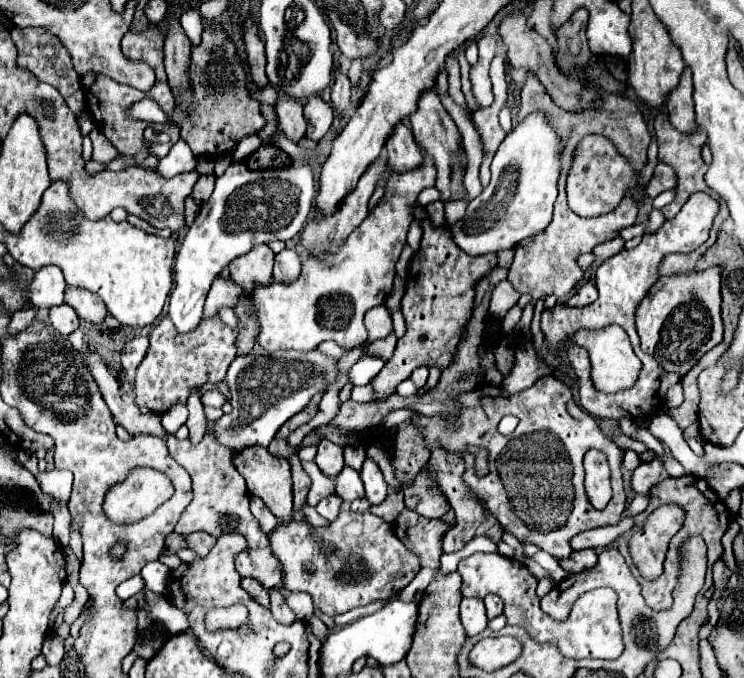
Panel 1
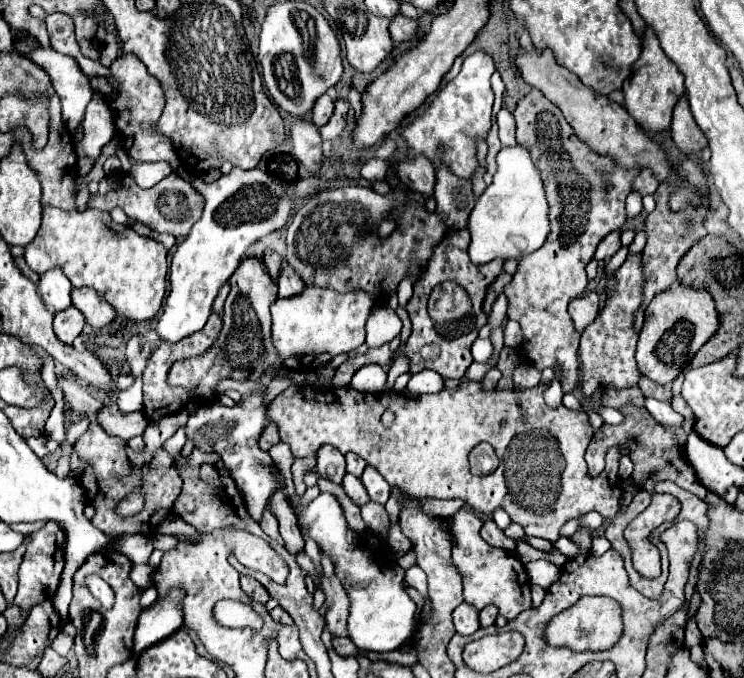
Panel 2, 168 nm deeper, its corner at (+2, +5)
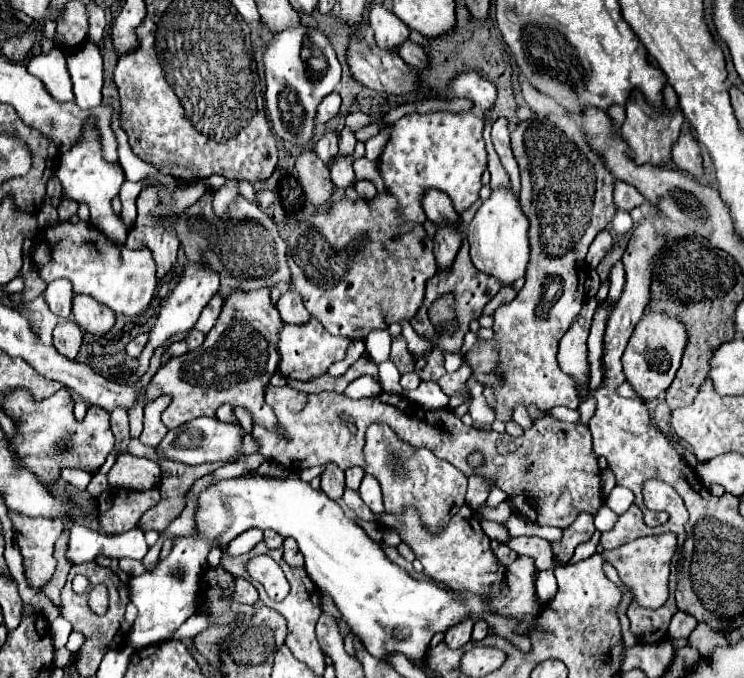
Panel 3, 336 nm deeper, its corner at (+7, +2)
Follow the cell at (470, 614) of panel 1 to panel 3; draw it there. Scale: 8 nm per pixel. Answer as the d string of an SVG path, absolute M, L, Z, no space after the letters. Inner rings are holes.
M470 618L458 622L456 626L452 626L452 628L446 632L444 642L446 642L450 648L460 648L460 646L464 646L464 644L470 640L470 636L472 636L472 626L474 626L474 620L470 620Z

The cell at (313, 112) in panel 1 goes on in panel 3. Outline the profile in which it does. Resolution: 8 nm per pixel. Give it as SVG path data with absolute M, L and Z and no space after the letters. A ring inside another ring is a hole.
M332 92L320 102L318 114L316 114L316 122L326 124L332 116L338 114L338 110L340 110L340 96L338 96L338 92Z

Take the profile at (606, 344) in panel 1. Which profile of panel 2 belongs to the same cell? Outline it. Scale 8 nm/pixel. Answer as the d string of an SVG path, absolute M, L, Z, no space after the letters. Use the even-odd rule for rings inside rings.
M531 89L515 109L517 143L529 147L531 159L539 167L545 195L549 201L551 231L541 249L525 255L513 281L505 287L507 317L515 319L523 329L523 341L517 355L535 369L561 367L563 393L579 387L577 345L579 333L567 313L571 299L583 295L587 287L585 267L593 259L599 241L625 223L625 199L639 169L621 169L613 161L591 151L571 129L557 105L553 105L539 89Z

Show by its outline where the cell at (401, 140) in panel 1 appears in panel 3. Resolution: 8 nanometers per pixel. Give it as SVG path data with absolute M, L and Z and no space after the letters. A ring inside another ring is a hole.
M426 190L424 198L422 198L422 208L424 208L426 216L434 224L440 224L440 222L460 222L460 216L454 210L450 198L444 192L440 192L440 190Z

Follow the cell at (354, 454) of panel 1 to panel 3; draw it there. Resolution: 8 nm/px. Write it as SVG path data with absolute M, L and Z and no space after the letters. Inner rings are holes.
M348 468L346 470L346 486L352 488L352 490L358 490L360 482L362 482L362 476L364 476L364 470L362 468Z

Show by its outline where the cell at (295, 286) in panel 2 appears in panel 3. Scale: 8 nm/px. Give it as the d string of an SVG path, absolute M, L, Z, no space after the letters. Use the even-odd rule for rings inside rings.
M292 288L280 296L276 308L278 308L282 320L290 322L290 324L302 324L302 322L308 322L308 318L310 318L308 310L302 304L302 296Z

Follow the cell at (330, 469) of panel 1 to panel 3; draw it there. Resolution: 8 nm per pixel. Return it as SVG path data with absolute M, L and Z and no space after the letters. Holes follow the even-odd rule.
M328 462L326 464L326 470L320 476L320 480L322 480L322 490L332 500L338 500L342 496L342 492L344 492L344 472L336 464Z

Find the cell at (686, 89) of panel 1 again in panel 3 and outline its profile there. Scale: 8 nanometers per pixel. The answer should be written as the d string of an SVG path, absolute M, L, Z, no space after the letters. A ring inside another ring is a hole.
M682 130L678 140L672 146L672 160L674 164L692 174L692 176L700 176L702 174L702 156L700 156L700 144L696 142L696 138L690 134L690 130Z

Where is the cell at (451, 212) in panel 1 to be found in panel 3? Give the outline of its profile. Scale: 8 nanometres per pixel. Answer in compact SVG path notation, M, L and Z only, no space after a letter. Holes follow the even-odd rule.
M380 192L372 200L342 196L330 208L318 208L296 222L288 236L288 266L292 270L292 288L302 294L304 306L334 336L364 340L372 328L388 328L392 322L410 320L424 300L424 284L438 270L434 262L432 238L422 224L404 222L398 200L390 192Z

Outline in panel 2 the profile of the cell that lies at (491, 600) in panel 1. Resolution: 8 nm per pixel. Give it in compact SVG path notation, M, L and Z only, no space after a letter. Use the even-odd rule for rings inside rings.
M485 607L481 613L479 613L479 623L481 623L481 627L489 627L489 625L493 625L495 623L495 619L497 619L497 607Z

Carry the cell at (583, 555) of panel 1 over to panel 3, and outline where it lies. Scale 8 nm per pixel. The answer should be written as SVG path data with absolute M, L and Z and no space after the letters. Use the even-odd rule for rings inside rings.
M482 520L482 528L484 528L484 532L486 532L486 534L488 534L492 540L500 540L500 542L504 542L504 538L512 540L510 532L506 532L506 528L504 528L502 524L496 524L496 522Z

